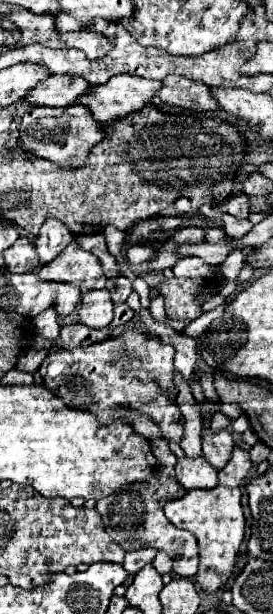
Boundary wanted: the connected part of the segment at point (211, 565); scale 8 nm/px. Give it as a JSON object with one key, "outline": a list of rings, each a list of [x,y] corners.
{"outline":[[[236,446],[226,468],[222,472],[218,472],[220,484],[214,490],[186,490],[184,498],[168,502],[164,508],[168,520],[176,528],[184,528],[184,530],[192,532],[198,540],[200,568],[196,574],[196,584],[200,584],[200,588],[204,592],[220,590],[236,568],[236,556],[238,556],[240,544],[244,540],[244,512],[240,506],[240,498],[242,498],[240,488],[242,488],[246,476],[250,474],[250,468],[252,468],[252,462],[250,462],[248,452]]]}

